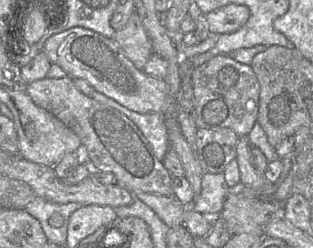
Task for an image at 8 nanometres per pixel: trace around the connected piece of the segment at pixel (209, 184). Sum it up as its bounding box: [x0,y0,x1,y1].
[190,173,246,217]

